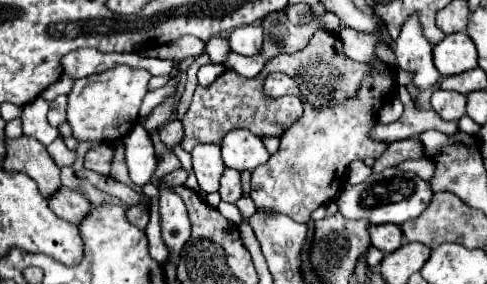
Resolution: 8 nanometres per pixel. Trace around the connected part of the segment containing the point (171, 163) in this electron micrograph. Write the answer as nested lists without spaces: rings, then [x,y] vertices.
[[[159,134],[151,136],[151,140],[153,140],[153,144],[155,144],[155,150],[161,154],[161,162],[159,162],[157,172],[155,172],[155,180],[161,180],[161,178],[167,176],[169,172],[177,170],[177,168],[181,166],[181,162],[179,162],[179,158],[177,158],[171,150],[165,148],[165,144],[159,140]]]

